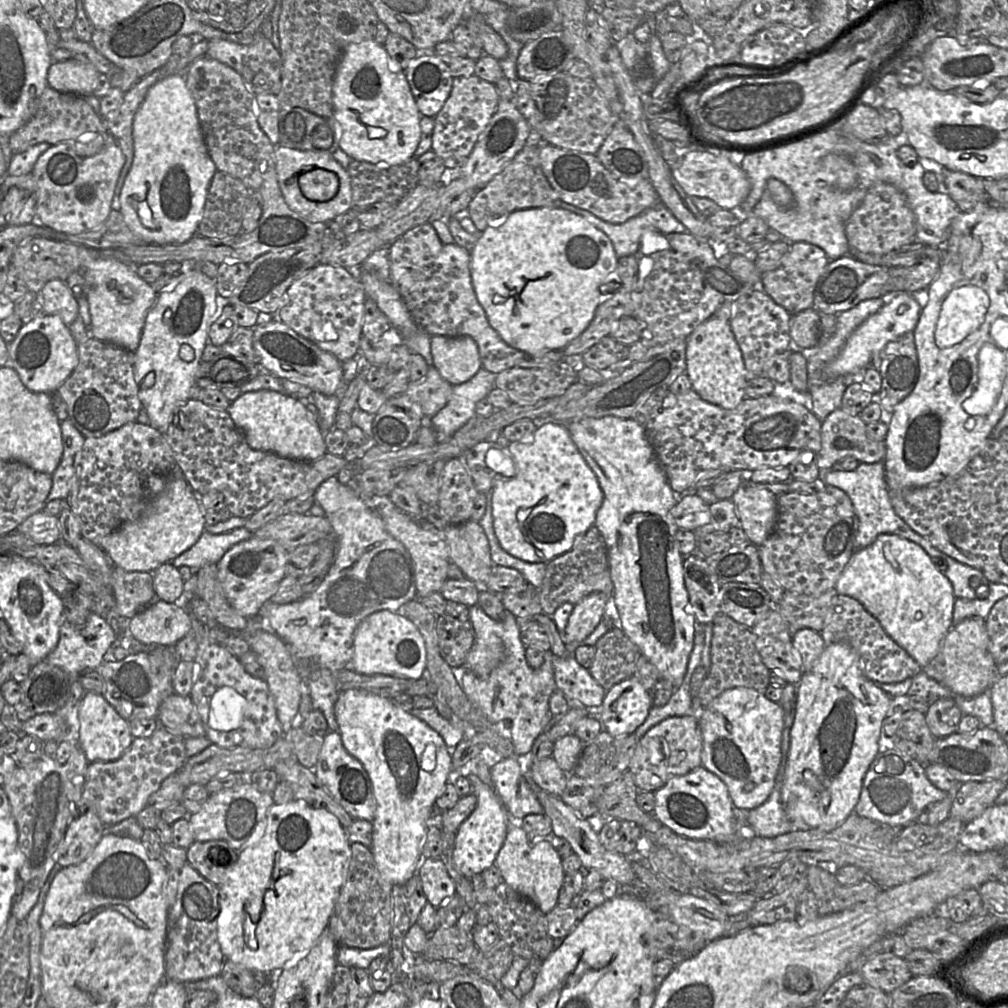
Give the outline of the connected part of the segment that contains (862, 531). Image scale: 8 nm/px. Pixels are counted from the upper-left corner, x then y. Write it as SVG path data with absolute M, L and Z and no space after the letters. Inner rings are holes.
M882 461L875 463L859 463L853 471L830 469L822 473L826 485L834 486L844 491L850 498L858 517L858 529L855 538L855 550L863 549L874 542L878 535L883 533L896 534L921 546L931 558L941 558L945 555L932 544L916 533L900 518L893 509L889 497L889 489L885 481L885 469Z

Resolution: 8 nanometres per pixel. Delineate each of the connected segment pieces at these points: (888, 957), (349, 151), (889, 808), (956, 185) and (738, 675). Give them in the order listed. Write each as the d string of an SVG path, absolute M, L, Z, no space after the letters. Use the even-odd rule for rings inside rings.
M890 952L870 958L860 969L864 983L887 994L906 983L913 975L904 958Z
M374 39L350 44L337 65L332 102L340 129L339 147L352 160L376 165L401 165L414 155L421 138L421 114L405 71L393 73L383 45Z
M884 747L865 773L854 813L893 828L901 828L919 821L932 804L947 796L947 792L935 787L927 778L925 765L896 748Z
M919 157L920 163L925 171L943 174L949 195L956 202L960 211L970 211L975 205L987 198L983 180L961 171L949 170L927 157Z
M723 613L717 614L711 625L711 665L698 695L702 707L707 707L725 690L735 687L753 688L764 693L770 684L770 669L766 667L761 659L750 628L736 622Z

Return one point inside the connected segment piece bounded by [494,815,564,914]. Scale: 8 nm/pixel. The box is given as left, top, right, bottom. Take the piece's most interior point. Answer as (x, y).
(532, 867)

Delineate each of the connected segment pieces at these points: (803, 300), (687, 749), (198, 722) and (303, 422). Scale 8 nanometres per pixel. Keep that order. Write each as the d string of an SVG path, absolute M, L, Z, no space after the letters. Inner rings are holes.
M793 242L778 266L762 275L760 287L778 305L794 315L813 307L817 282L828 262L826 253L820 247L807 242Z
M672 716L650 728L639 740L629 763L629 771L639 790L655 792L668 780L702 765L703 740L699 720L694 716Z
M173 692L160 705L157 719L170 733L187 738L206 735L201 717L191 697Z
M271 390L241 394L226 410L248 445L282 458L315 461L327 453L325 437L305 401Z

